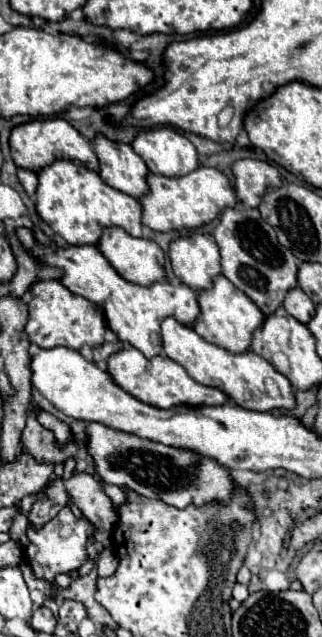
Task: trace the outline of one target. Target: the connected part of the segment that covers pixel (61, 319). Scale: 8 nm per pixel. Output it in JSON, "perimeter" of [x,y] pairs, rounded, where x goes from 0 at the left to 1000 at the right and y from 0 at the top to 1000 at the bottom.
{"perimeter":[[[118,440],[99,446],[99,471],[87,474],[87,490],[93,496],[81,509],[81,524],[93,537],[118,540],[124,546],[205,543],[248,549],[255,540],[298,546],[323,537],[329,521],[323,487],[255,465],[230,465],[180,440]]]}

